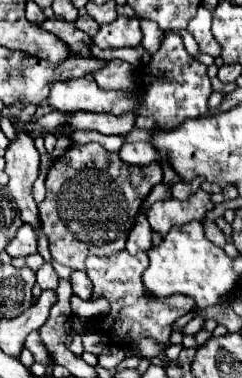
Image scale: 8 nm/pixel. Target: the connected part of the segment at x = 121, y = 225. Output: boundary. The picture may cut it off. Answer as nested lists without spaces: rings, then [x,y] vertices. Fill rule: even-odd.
[[[71,144],[49,168],[45,180],[47,196],[39,204],[43,234],[49,240],[53,260],[71,270],[85,270],[89,254],[111,256],[125,250],[127,236],[143,200],[161,180],[163,168],[159,162],[133,166],[101,144]]]

